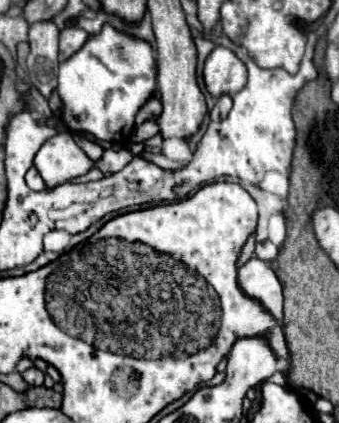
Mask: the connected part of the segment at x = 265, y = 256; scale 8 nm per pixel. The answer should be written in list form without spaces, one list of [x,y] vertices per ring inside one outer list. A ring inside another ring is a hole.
[[[270,240],[260,242],[260,244],[256,244],[256,256],[260,260],[274,260],[278,256],[278,248]]]

